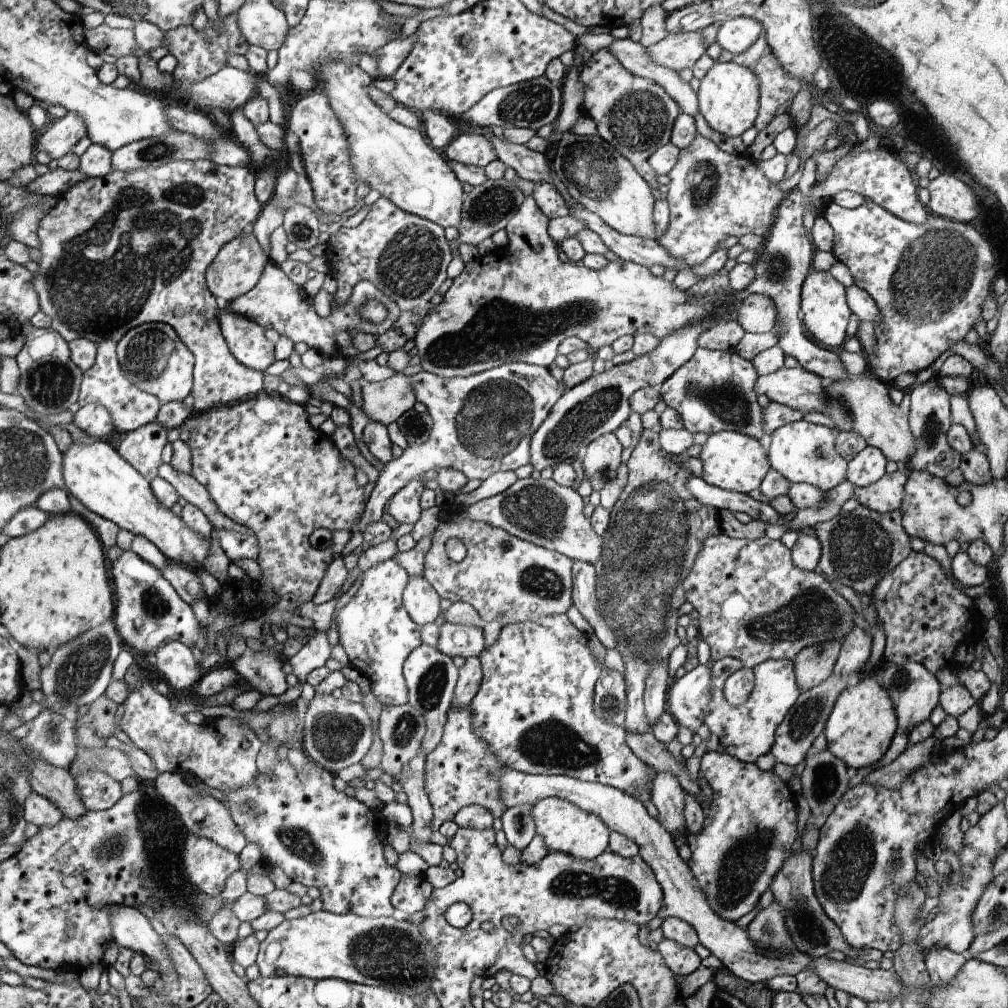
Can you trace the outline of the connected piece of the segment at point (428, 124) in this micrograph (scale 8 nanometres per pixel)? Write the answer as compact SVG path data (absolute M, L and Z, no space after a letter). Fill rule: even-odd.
M436 111L420 112L420 116L423 120L423 131L438 151L445 150L458 135L453 116Z

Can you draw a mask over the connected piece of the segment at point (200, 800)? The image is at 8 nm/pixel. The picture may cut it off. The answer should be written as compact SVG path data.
M173 772L158 774L154 780L156 791L164 797L166 803L176 808L180 813L180 817L182 817L182 822L191 834L212 840L223 850L240 855L242 850L249 844L249 841L246 839L244 832L241 832L240 828L234 823L228 810L220 801L215 800L210 795L206 797L196 795L189 784L182 782L180 775L180 773Z

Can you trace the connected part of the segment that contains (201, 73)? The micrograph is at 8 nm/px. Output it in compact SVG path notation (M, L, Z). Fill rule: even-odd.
M236 13L222 19L225 26L223 34L219 34L213 30L210 21L208 28L203 33L197 32L192 25L179 27L164 33L163 46L178 61L178 65L171 75L174 83L175 96L184 96L184 94L187 94L187 90L192 83L217 75L219 71L222 71L223 67L227 67L228 53L244 55L249 51L248 42L246 42L239 32Z

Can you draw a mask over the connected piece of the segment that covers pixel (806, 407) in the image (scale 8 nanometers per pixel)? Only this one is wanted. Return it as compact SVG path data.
M783 367L777 372L758 376L754 391L756 395L764 395L769 401L788 406L804 415L811 412L820 413L826 406L824 396L822 396L821 380L816 374L803 370L801 367L792 369Z

